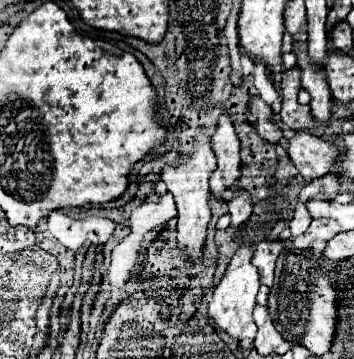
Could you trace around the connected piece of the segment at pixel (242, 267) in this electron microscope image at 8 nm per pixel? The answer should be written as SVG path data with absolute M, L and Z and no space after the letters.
M242 245L234 253L234 257L232 257L222 281L216 285L212 299L210 299L210 305L208 305L210 319L220 329L224 329L230 337L236 337L236 339L254 339L254 335L256 335L256 323L252 319L252 311L256 307L256 293L260 287L260 275L258 275L258 269L250 263L252 253L254 253L252 245Z

